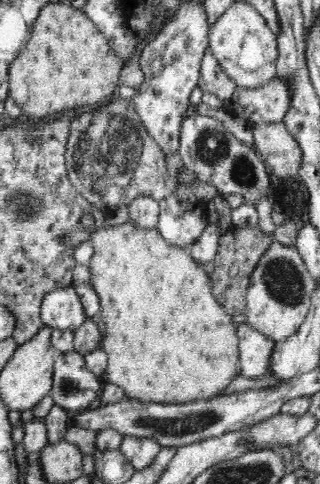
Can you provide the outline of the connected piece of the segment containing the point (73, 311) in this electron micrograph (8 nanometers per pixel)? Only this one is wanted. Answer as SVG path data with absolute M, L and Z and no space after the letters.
M71 285L45 294L40 307L40 318L45 326L53 330L71 331L75 331L87 319L80 297Z

